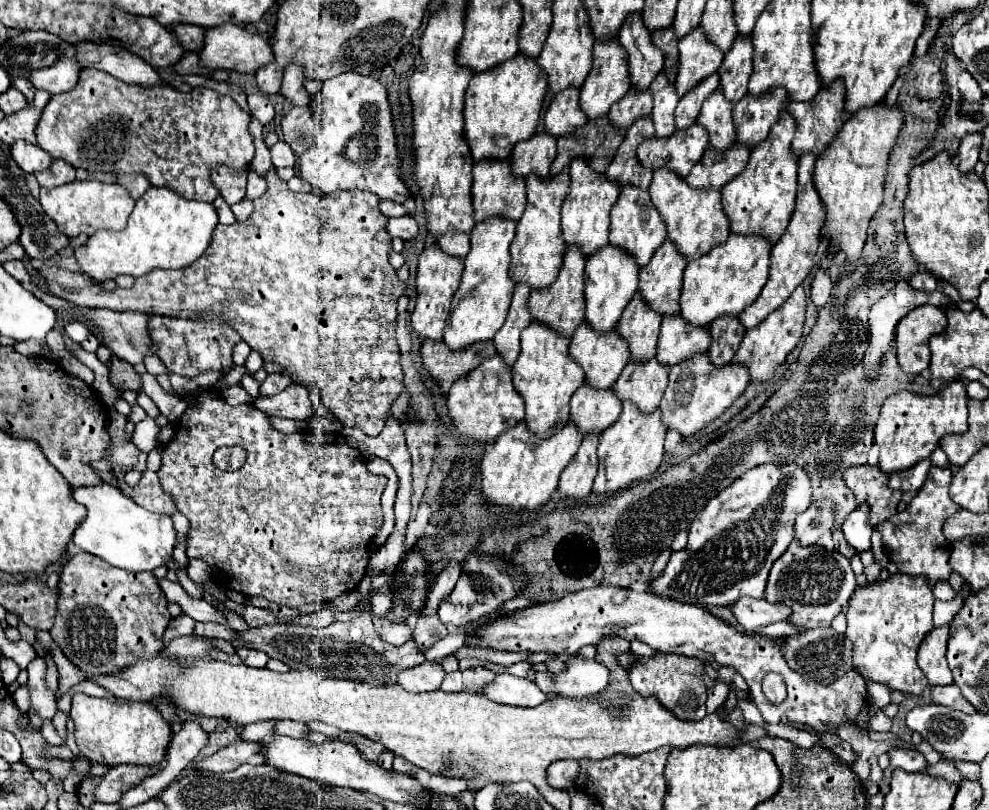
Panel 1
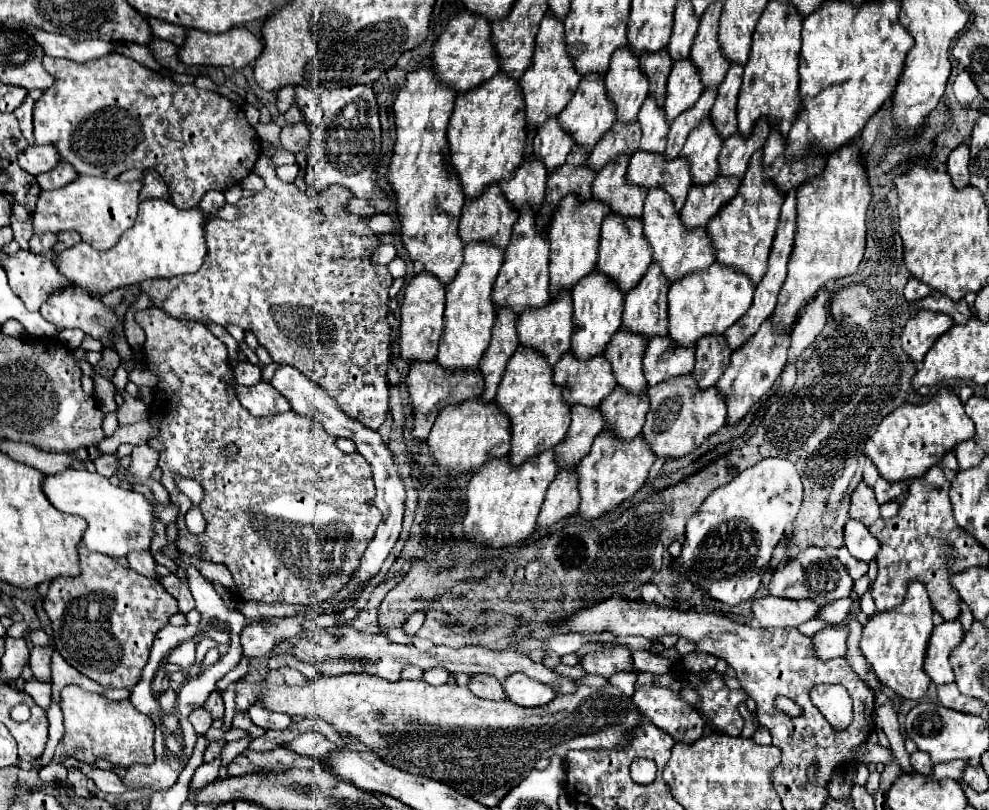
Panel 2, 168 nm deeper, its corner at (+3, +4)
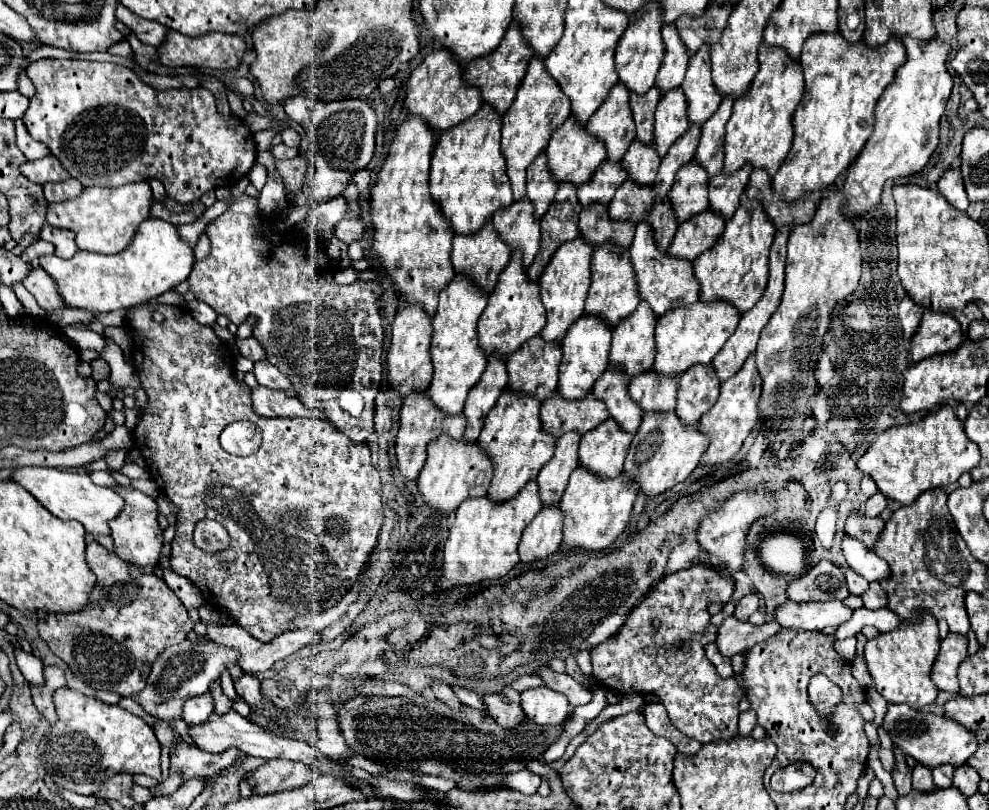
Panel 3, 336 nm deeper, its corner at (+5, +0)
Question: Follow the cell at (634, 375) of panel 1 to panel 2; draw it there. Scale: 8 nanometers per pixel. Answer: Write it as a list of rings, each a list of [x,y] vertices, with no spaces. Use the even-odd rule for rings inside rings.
[[[616,385],[616,389],[600,403],[600,411],[606,419],[604,429],[614,431],[622,439],[634,439],[644,427],[648,407],[648,389],[630,393],[624,387]]]

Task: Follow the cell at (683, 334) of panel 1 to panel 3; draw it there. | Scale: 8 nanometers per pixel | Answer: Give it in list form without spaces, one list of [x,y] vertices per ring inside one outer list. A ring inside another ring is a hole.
[[[654,371],[638,375],[628,385],[632,401],[644,413],[668,413],[674,411],[674,395],[678,391],[678,379],[654,379]]]

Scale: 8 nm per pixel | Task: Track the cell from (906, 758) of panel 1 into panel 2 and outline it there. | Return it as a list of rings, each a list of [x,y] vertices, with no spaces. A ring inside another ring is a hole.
[[[914,751],[910,755],[910,761],[912,761],[912,767],[916,769],[916,773],[924,773],[924,775],[930,775],[932,773],[932,761],[930,761],[930,755],[928,753]]]

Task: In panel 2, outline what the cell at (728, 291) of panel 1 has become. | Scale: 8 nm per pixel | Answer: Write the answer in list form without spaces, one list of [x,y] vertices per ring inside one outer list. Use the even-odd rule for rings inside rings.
[[[714,261],[704,271],[694,271],[684,275],[670,285],[668,291],[668,317],[670,327],[668,335],[684,347],[696,345],[696,341],[710,333],[724,333],[732,323],[736,323],[752,305],[754,283],[736,267],[728,267],[724,263]]]

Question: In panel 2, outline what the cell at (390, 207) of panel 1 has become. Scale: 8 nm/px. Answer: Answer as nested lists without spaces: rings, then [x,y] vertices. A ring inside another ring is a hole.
[[[352,199],[348,201],[348,209],[356,215],[374,215],[374,213],[380,213],[374,205],[370,207],[370,201],[368,199]]]

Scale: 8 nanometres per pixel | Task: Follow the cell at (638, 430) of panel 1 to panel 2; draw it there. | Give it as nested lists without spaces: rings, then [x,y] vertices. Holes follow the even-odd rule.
[[[602,431],[590,449],[590,453],[580,461],[578,465],[578,475],[580,475],[580,515],[590,521],[598,519],[600,515],[608,513],[614,505],[630,499],[640,485],[648,479],[648,471],[652,463],[656,461],[656,455],[648,443],[644,443],[642,435],[636,435],[632,441],[618,439],[612,435],[612,431]]]

